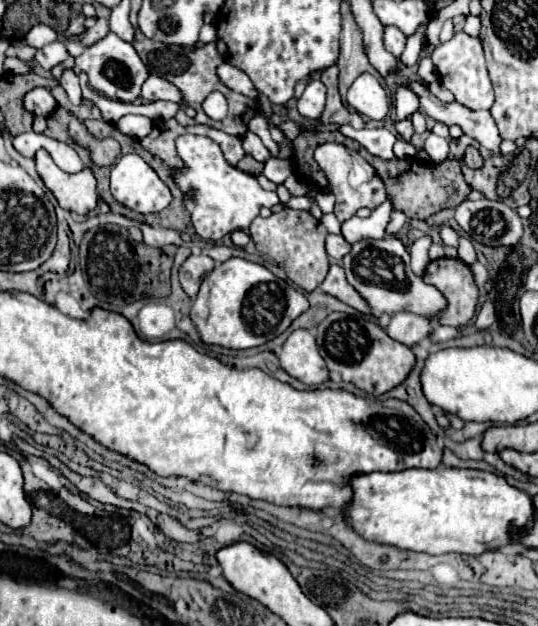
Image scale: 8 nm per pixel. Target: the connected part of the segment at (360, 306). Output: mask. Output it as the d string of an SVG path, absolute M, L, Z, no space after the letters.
M331 266L327 278L321 282L319 288L321 288L325 294L331 294L331 296L339 298L341 302L353 306L355 310L359 310L359 312L363 312L363 314L373 314L373 310L371 310L371 306L367 304L367 300L363 300L361 294L347 282L345 272L343 272L341 266Z

